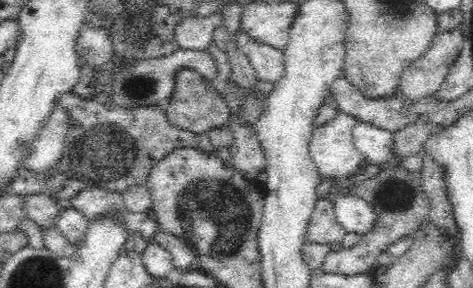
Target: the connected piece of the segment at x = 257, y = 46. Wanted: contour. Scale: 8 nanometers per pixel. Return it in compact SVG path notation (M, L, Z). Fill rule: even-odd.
M236 30L236 45L256 70L258 79L278 83L285 74L286 61L284 61L284 49L278 49L270 45L254 40L242 30Z

